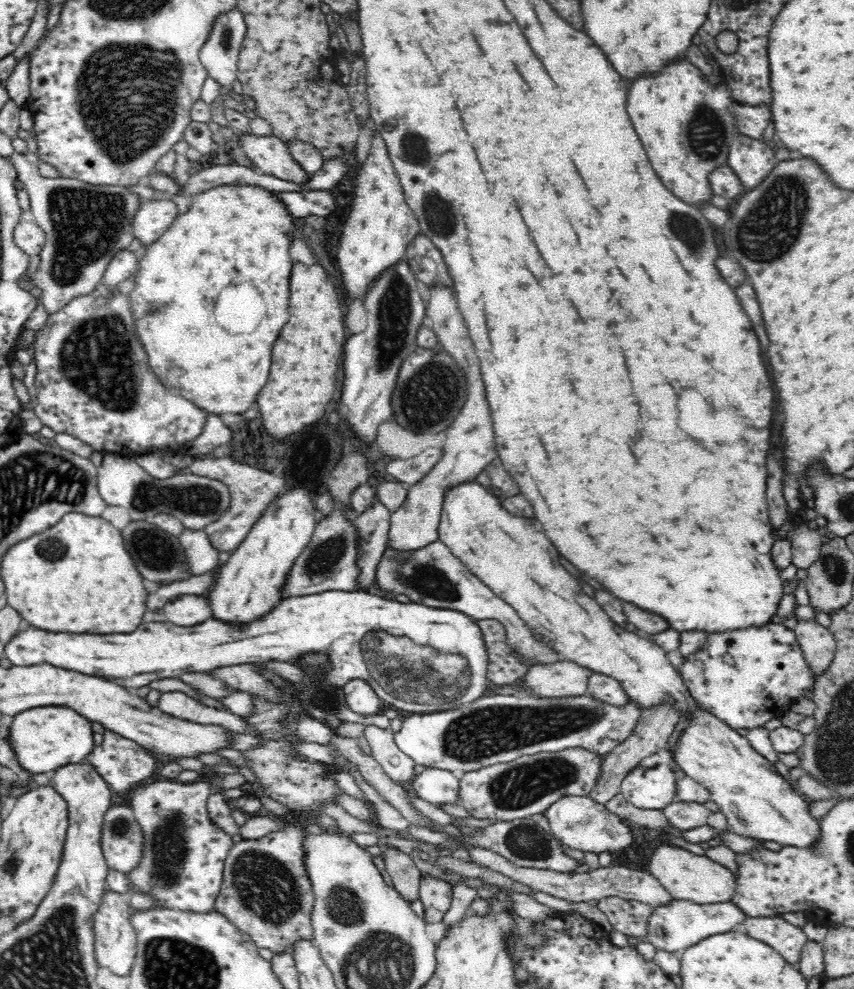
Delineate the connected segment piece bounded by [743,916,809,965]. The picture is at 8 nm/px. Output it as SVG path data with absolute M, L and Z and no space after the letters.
M782 916L752 918L743 922L747 934L771 946L790 964L798 965L803 946L809 941L800 928L788 923Z

